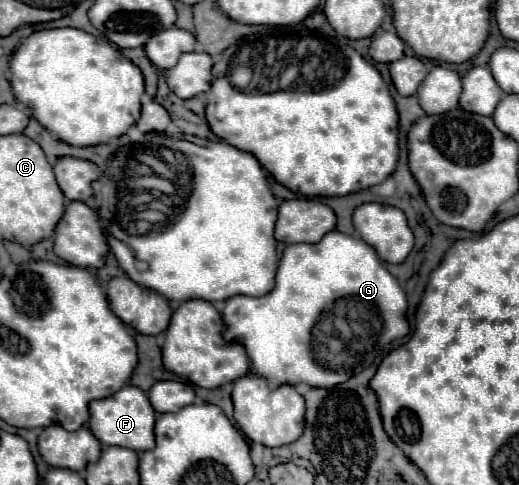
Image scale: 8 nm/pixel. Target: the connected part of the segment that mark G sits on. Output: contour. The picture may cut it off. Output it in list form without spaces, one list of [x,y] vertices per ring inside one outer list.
[[[329,231],[317,243],[293,243],[285,247],[277,269],[277,283],[271,293],[263,297],[235,295],[227,299],[221,313],[225,321],[223,337],[245,347],[255,373],[265,377],[271,387],[297,383],[335,387],[363,367],[367,351],[375,347],[375,341],[393,343],[409,333],[405,309],[405,291],[381,263],[375,249],[353,235]]]

